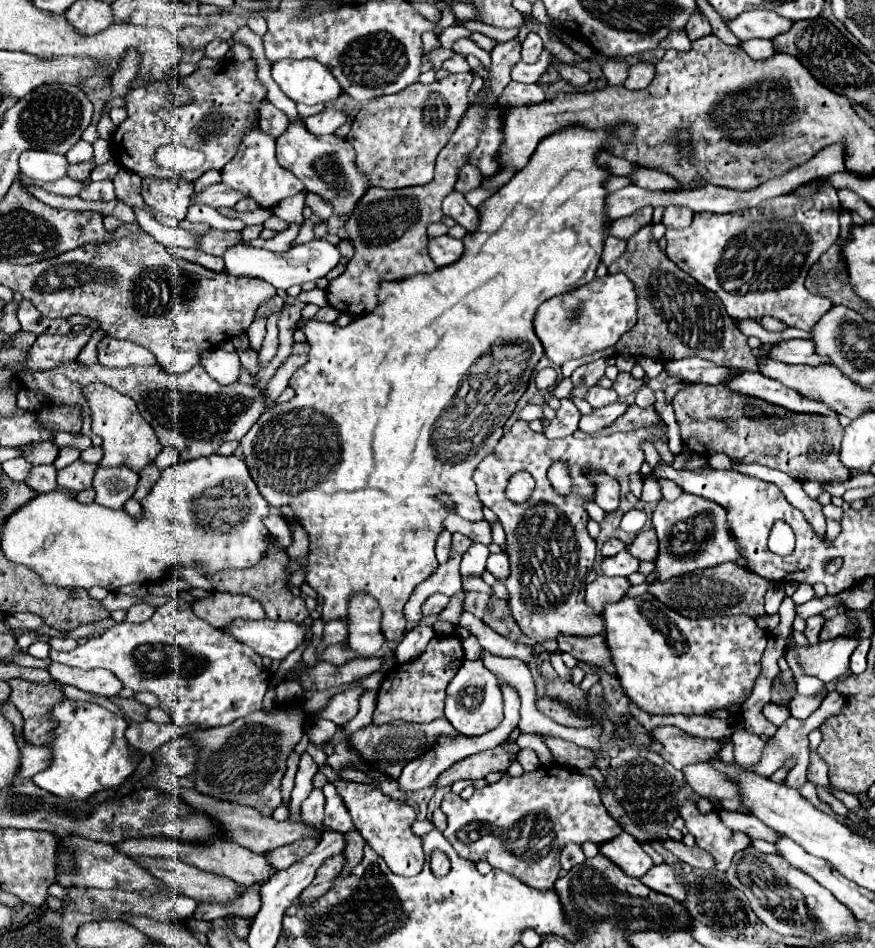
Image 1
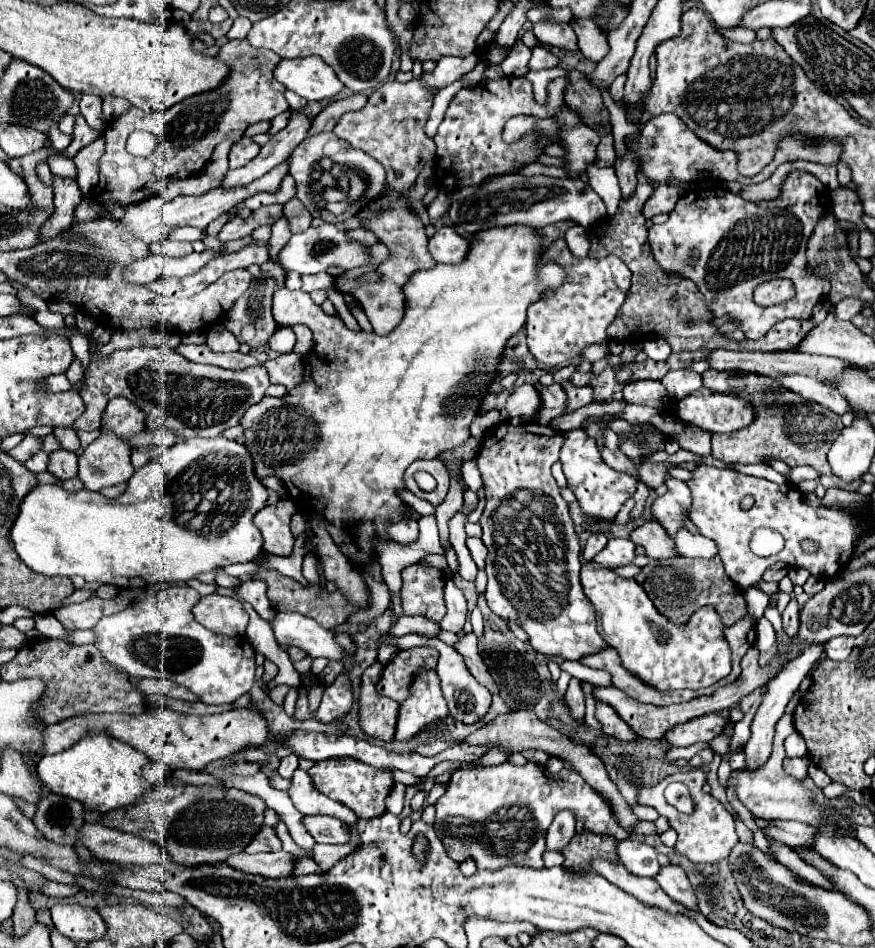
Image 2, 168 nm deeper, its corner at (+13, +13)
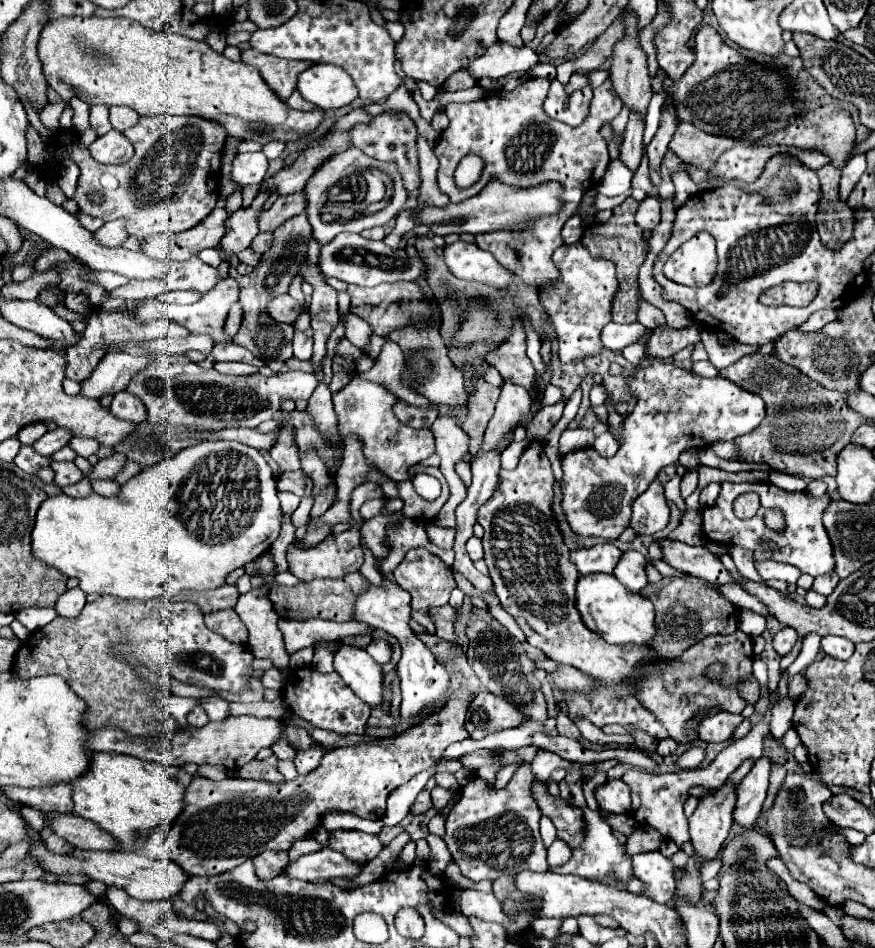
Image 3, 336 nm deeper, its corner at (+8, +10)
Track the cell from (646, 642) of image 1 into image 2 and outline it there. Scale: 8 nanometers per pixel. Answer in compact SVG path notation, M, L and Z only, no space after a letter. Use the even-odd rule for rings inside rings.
M587 564L581 570L581 584L587 598L595 606L597 630L600 636L609 646L613 646L619 652L623 668L631 672L633 676L637 676L639 680L643 680L647 686L659 692L685 690L685 688L701 690L701 688L713 686L715 682L719 682L731 672L731 648L723 634L725 624L713 606L703 606L685 624L675 624L663 614L659 614L659 610L649 600L647 592L633 578L627 580L627 578L615 576L607 568L595 568Z

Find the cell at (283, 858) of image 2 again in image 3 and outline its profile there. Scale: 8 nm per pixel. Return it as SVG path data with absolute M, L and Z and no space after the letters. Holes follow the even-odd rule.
M328 847L316 853L304 855L284 869L288 877L310 881L310 883L330 881L330 879L354 879L356 875L360 875L360 871L362 871L362 863L352 861L344 857L340 851L334 851Z

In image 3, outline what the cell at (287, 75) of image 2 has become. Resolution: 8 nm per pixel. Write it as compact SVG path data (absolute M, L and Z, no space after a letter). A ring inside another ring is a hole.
M312 65L298 77L298 91L320 109L338 109L358 97L352 77L336 65Z

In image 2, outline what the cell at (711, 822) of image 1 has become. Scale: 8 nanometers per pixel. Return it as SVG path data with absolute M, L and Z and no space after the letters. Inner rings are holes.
M689 770L689 772L677 772L671 774L667 778L663 778L663 782L659 782L653 788L641 788L639 790L639 802L645 806L653 806L661 816L665 816L671 822L671 828L677 830L679 838L677 838L677 852L683 854L687 860L699 864L699 862L719 862L723 858L729 856L731 848L739 842L737 834L735 834L735 822L733 816L723 808L723 804L719 800L715 800L713 796L703 792L703 784L705 784L705 772L703 770ZM671 782L683 782L693 798L693 812L691 814L681 814L675 806L671 806L665 796L663 790L667 788L667 784Z

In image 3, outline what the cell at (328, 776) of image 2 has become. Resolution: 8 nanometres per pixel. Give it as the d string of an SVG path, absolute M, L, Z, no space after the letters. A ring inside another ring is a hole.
M460 687L450 693L450 699L444 707L424 717L420 723L412 725L410 729L398 735L372 741L372 743L334 747L322 757L320 765L314 771L310 771L308 775L298 775L294 781L268 783L268 781L244 781L238 777L210 781L206 777L194 777L184 797L186 809L178 817L178 821L172 827L160 827L160 829L154 829L152 833L144 833L142 837L138 837L138 851L144 851L144 855L152 859L168 857L176 861L190 875L220 875L238 867L240 863L248 859L254 859L258 853L266 849L288 851L294 841L312 835L328 811L354 813L362 819L382 819L386 809L386 799L396 787L404 785L416 773L438 763L440 755L446 751L448 745L468 737L464 719L476 695L478 693L466 687Z

